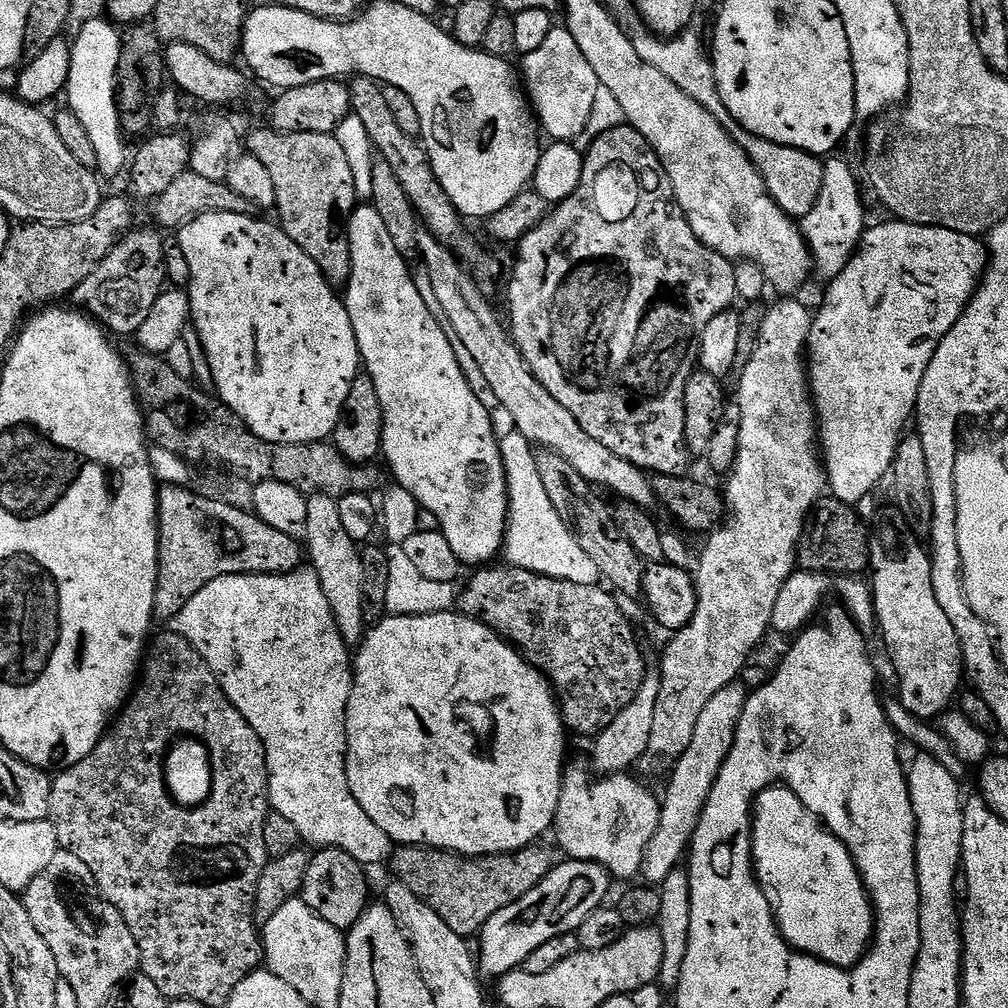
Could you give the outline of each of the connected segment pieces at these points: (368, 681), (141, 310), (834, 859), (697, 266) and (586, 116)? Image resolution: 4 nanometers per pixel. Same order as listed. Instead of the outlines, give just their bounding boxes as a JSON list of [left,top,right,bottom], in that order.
[[348,610,566,856],[74,227,166,336],[752,786,876,969],[508,126,738,477],[522,26,601,142]]

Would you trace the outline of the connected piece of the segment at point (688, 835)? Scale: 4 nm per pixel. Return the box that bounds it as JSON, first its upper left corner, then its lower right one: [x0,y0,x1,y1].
[640,683,746,886]

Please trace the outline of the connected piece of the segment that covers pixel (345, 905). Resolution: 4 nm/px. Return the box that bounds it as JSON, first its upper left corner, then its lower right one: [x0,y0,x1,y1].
[299,848,370,929]

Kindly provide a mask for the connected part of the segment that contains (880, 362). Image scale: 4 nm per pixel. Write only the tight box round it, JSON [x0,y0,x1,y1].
[806,218,990,505]

